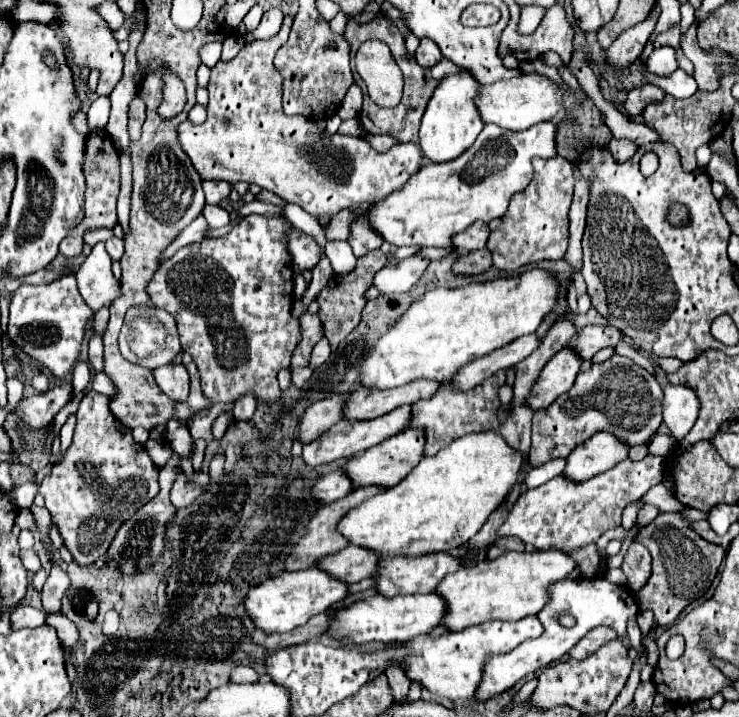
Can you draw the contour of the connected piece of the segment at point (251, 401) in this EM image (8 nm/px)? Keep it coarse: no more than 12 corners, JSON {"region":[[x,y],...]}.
{"region":[[252,394],[236,400],[232,410],[236,420],[254,416],[256,400]]}

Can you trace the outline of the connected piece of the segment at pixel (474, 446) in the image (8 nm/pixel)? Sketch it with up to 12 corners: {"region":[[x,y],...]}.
{"region":[[454,440],[338,524],[388,556],[462,548],[528,456]]}

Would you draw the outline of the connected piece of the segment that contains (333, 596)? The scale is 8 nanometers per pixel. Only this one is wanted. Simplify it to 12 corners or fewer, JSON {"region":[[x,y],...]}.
{"region":[[324,570],[284,572],[248,592],[256,628],[288,632],[344,600]]}

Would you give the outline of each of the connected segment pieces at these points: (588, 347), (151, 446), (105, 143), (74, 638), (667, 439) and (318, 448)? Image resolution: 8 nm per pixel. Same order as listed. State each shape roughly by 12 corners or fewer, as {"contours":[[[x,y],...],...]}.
{"contours":[[[586,326],[570,346],[582,360],[616,346],[624,334],[614,326]],[[156,440],[146,442],[154,464],[162,468],[170,458],[170,446]],[[90,132],[84,154],[84,220],[62,242],[82,254],[84,234],[114,228],[118,152],[106,132]],[[63,614],[46,615],[66,650],[78,642],[78,628]],[[656,434],[648,444],[654,456],[670,454],[674,436]],[[410,406],[340,420],[304,446],[310,466],[350,458],[402,432]]]}

